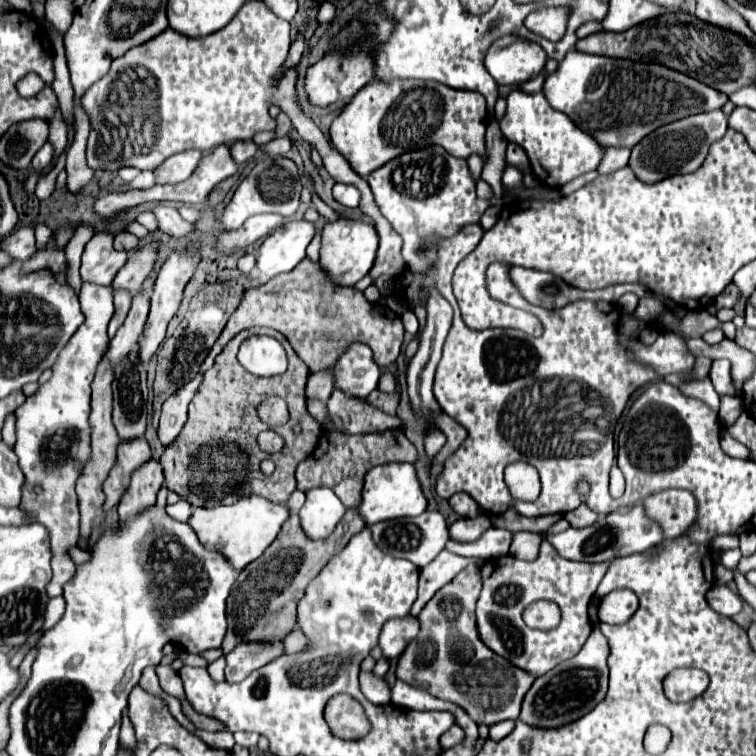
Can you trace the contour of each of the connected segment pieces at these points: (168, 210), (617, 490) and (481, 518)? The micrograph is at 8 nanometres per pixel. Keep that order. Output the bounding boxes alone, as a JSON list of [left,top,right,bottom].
[[153,205,193,239],[609,465,625,497],[449,513,491,541]]

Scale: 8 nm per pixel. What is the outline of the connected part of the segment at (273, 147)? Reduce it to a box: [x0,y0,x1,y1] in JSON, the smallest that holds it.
[265,139,291,155]

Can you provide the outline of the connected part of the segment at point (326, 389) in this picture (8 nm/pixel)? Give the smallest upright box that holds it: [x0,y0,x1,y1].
[305,369,335,401]

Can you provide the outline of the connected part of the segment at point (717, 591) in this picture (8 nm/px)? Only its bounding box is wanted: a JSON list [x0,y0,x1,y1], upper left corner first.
[705,585,743,617]

